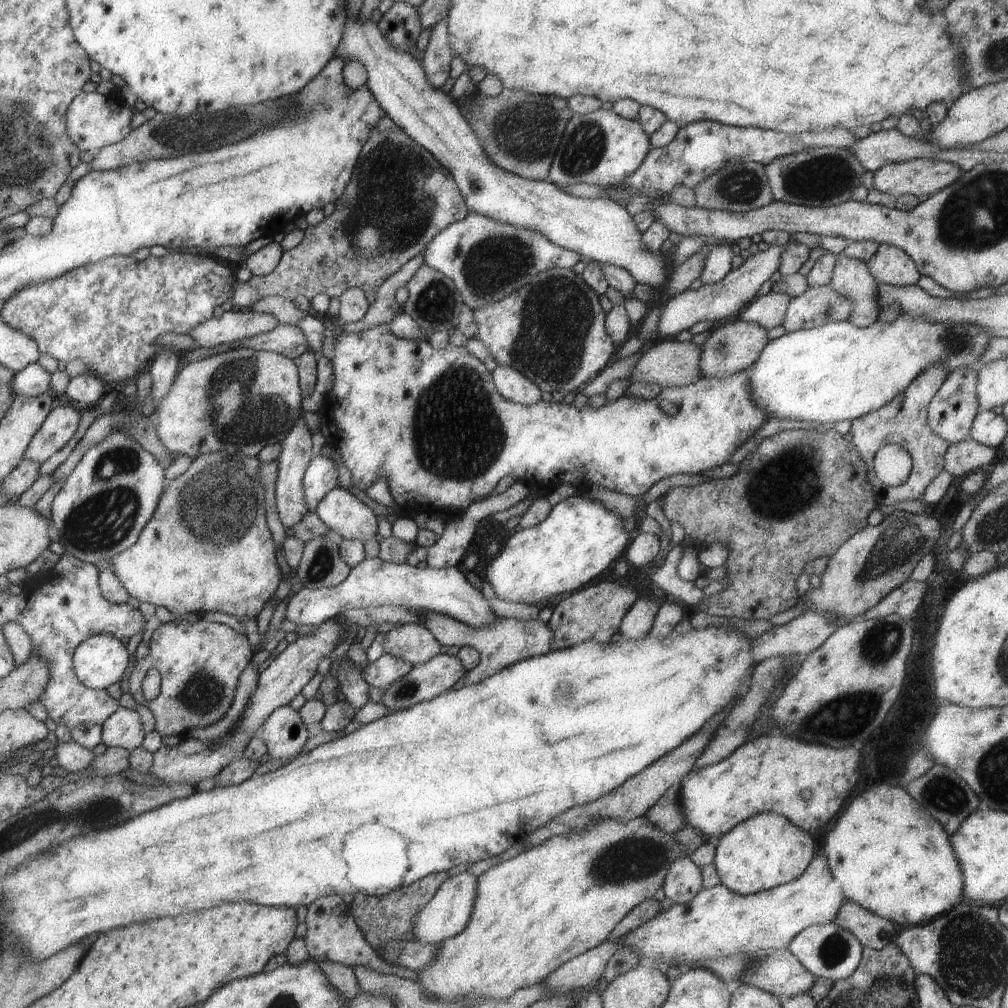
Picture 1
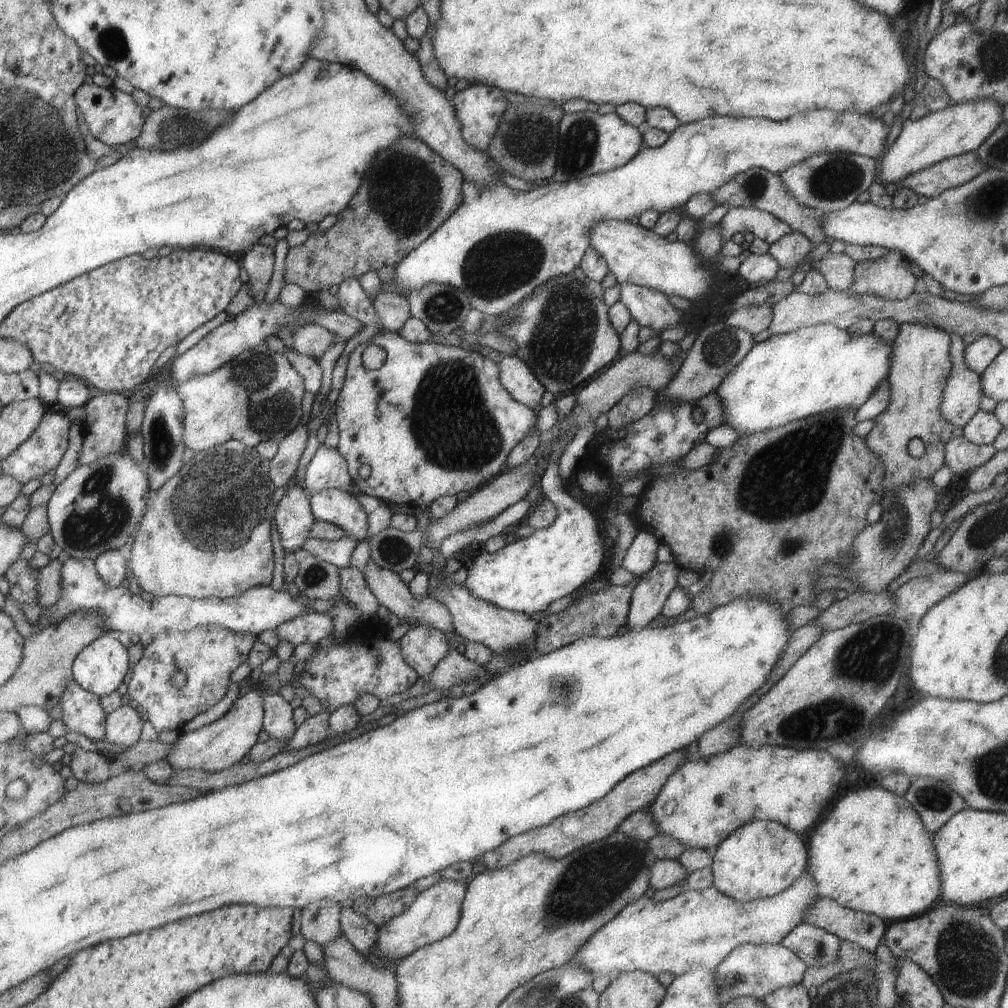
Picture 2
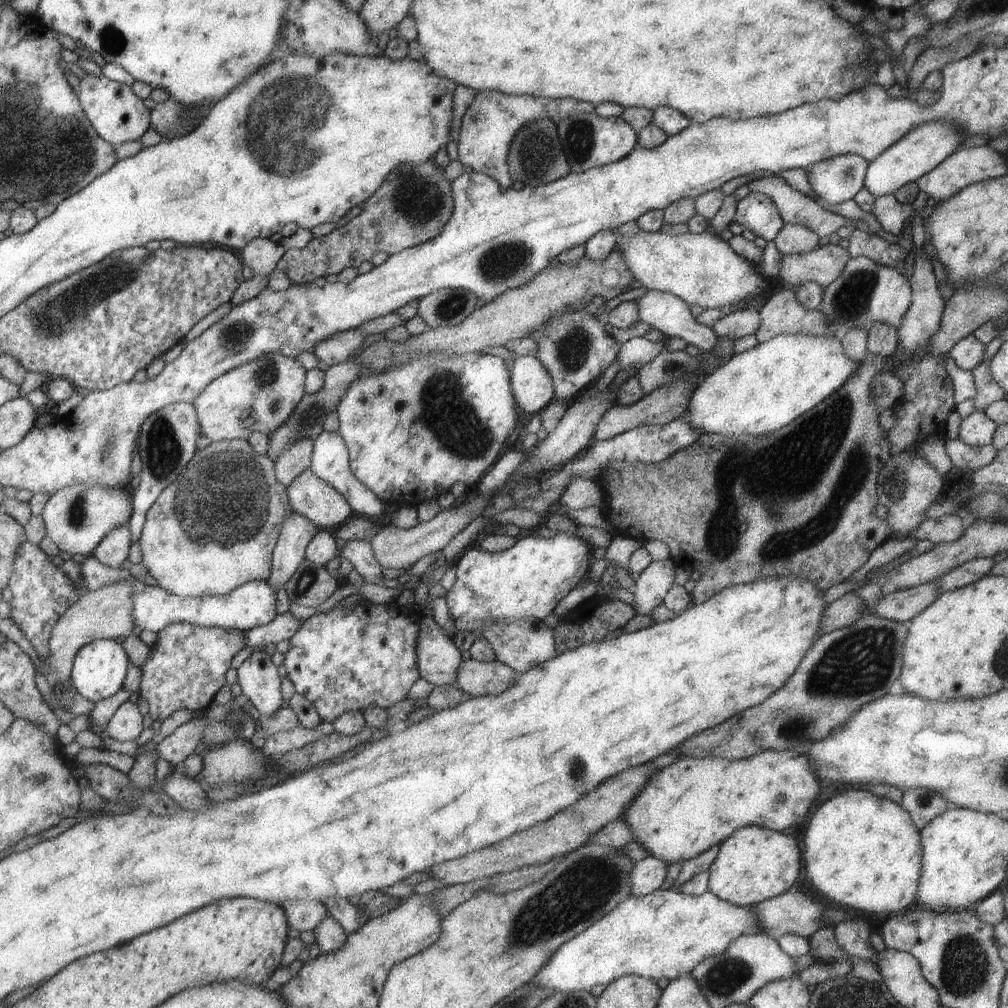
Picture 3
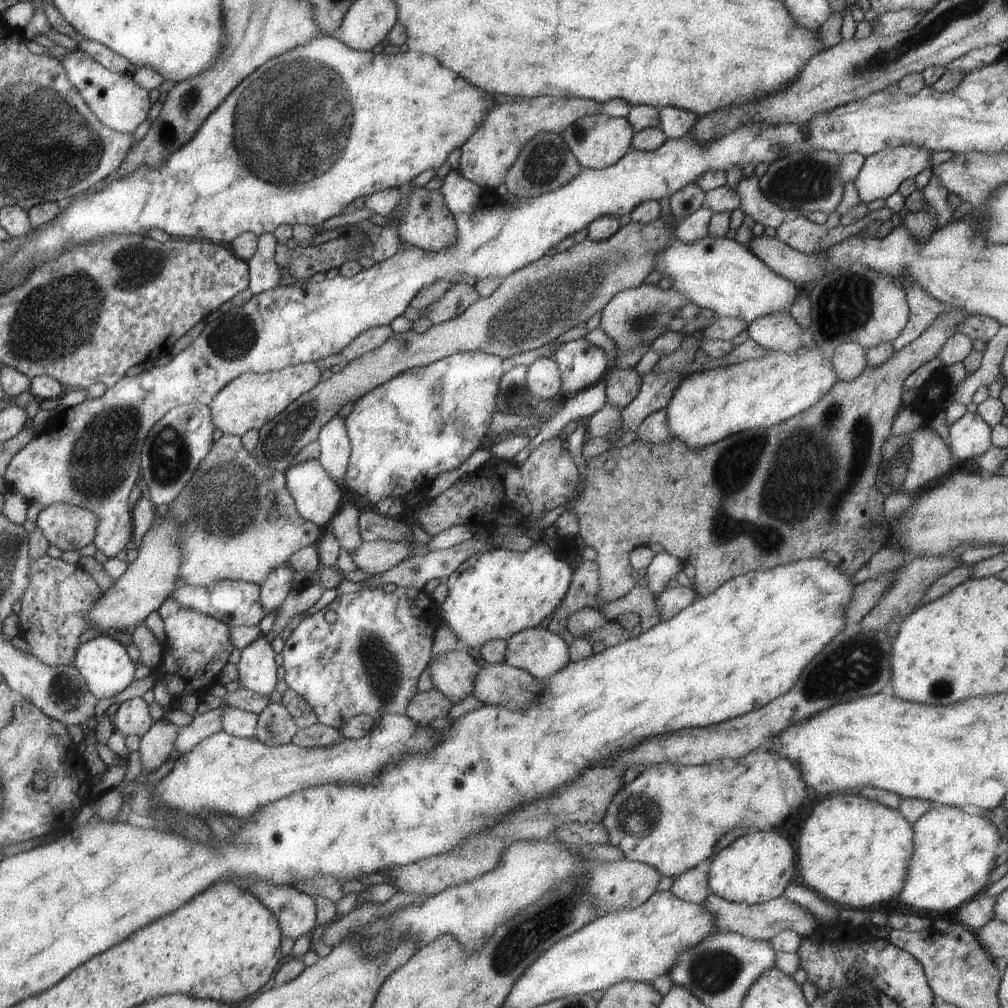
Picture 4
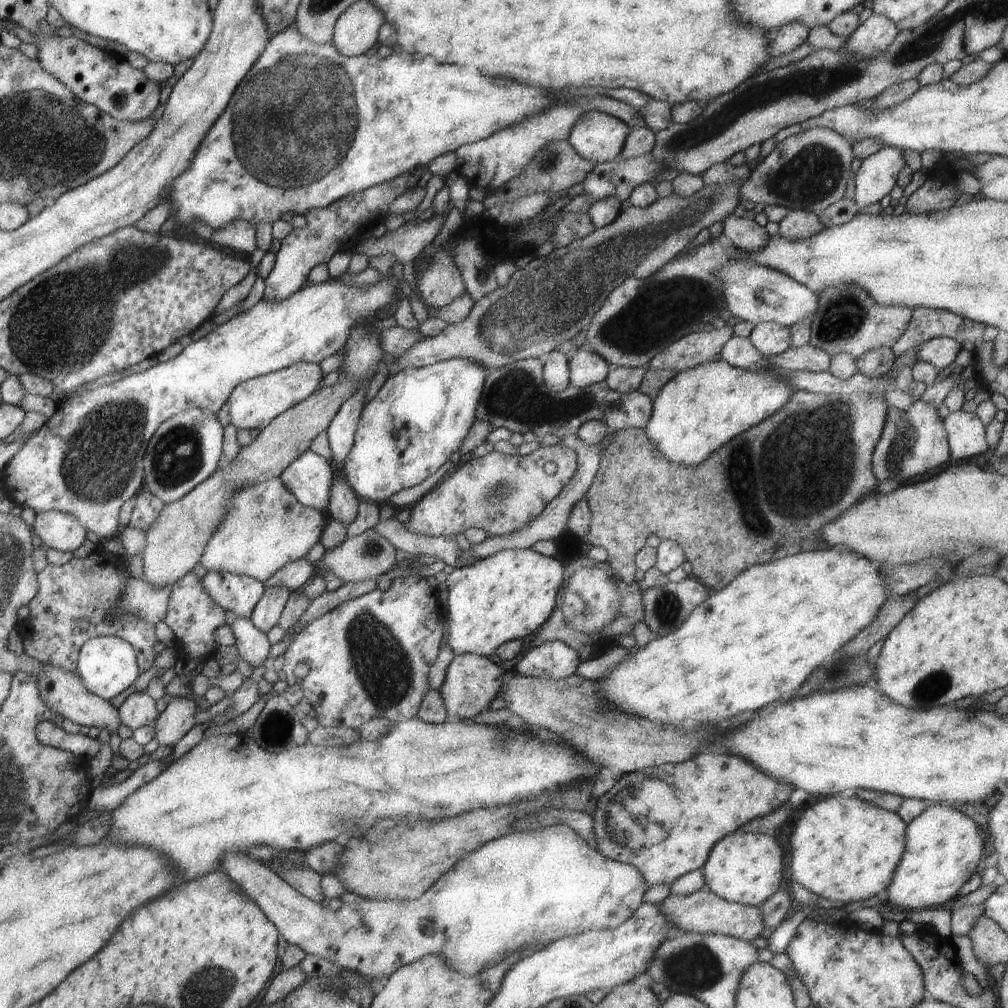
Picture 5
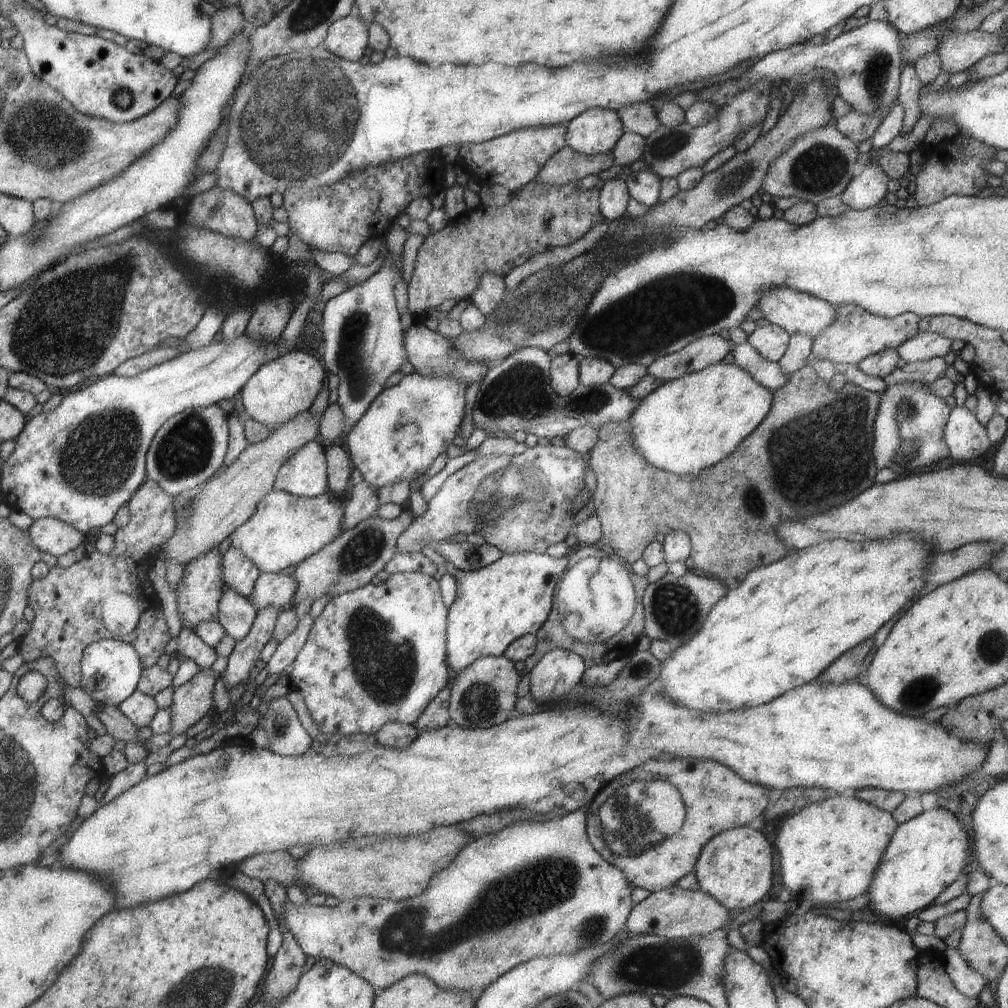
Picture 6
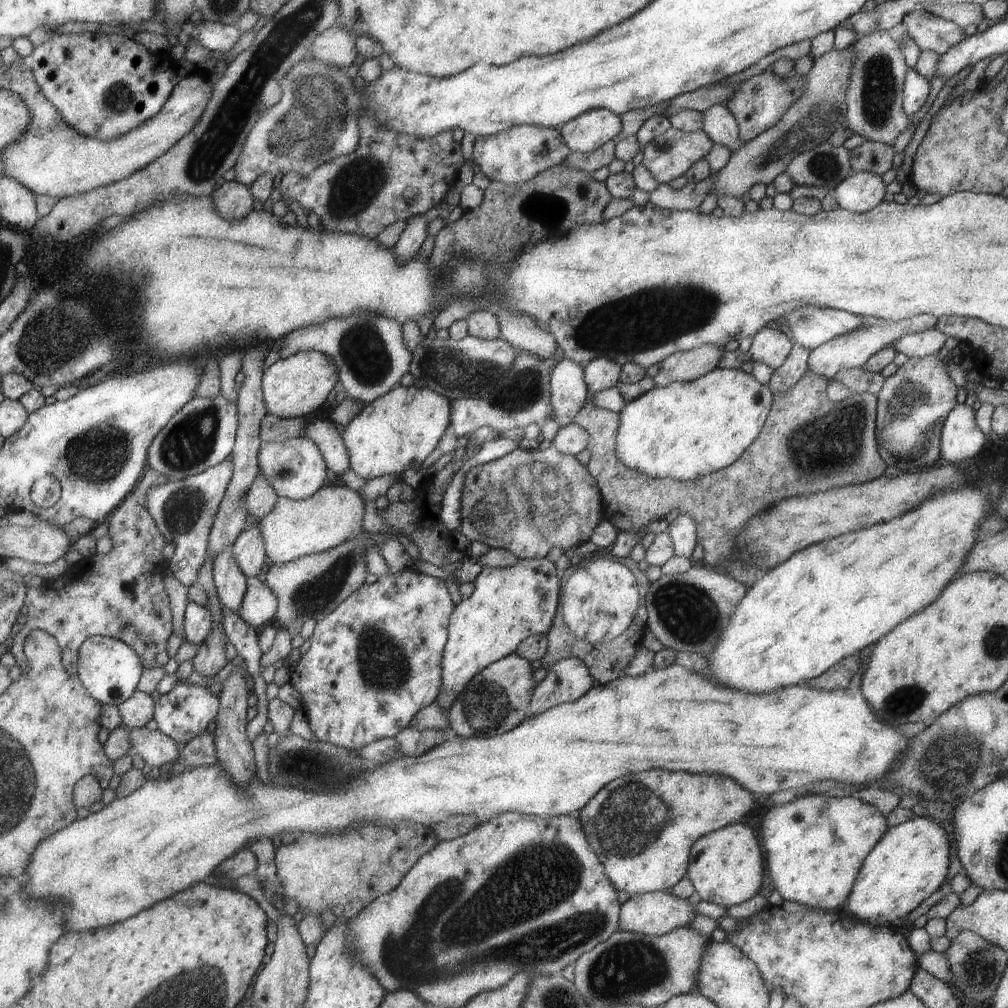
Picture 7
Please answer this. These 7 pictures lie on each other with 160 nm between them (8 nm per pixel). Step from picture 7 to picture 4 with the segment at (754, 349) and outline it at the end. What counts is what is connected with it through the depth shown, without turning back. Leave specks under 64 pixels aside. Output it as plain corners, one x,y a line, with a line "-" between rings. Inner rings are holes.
773,313
752,320
747,326
748,338
771,351
795,352
801,348
802,328
788,313

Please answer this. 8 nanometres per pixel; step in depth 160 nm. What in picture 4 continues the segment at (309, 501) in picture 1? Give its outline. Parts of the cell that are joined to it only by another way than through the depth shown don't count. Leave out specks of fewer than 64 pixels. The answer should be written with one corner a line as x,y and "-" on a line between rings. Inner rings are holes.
335,415
328,420
321,428
317,437
320,453
318,461
323,470
338,484
340,480
344,481
343,475
347,470
348,458
350,455
350,442
347,436
346,424
344,418

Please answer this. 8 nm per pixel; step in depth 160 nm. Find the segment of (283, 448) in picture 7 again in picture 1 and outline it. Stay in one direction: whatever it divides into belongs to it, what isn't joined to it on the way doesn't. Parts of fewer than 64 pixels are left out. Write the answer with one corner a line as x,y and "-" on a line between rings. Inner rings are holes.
342,487
327,492
316,504
314,513
343,539
363,543
378,538
375,513

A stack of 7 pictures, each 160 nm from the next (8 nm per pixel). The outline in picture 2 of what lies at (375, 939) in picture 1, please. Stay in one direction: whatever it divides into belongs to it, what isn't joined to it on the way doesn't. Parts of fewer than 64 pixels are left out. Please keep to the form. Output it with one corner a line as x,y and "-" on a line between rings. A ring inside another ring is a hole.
412,886
403,887
383,896
352,899
351,908
360,915
366,916
372,922
373,927
380,927
392,916
403,912
417,895

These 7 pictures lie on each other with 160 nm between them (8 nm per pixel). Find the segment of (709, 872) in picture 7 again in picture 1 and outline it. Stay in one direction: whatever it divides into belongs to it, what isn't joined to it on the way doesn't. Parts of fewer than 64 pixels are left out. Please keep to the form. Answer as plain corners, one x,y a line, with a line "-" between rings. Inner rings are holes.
761,813
750,816
732,826
723,836
714,842
715,865
719,882
731,892
750,895
788,883
797,878
808,866
815,854
815,842
812,833
799,830
790,820
775,813

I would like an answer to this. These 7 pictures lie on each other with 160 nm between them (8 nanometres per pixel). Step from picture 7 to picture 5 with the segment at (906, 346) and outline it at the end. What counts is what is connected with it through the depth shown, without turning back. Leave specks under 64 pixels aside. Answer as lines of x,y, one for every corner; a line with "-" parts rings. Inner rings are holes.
933,337
922,342
914,352
917,361
925,361
939,370
953,362
960,344
951,337

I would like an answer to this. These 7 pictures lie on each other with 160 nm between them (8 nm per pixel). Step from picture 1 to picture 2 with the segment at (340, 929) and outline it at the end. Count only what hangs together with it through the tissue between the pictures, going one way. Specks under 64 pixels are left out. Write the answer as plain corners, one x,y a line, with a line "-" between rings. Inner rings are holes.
329,899
311,901
300,908
300,932
305,940
323,946
343,935
338,921
340,908
340,904

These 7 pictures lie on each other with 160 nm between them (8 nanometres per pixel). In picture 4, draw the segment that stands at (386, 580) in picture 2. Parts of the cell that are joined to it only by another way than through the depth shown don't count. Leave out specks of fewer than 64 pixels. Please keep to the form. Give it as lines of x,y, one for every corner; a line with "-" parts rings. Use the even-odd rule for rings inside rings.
347,502
334,512
329,519
331,532
341,547
350,552
359,546
362,541
358,529
359,508
353,502

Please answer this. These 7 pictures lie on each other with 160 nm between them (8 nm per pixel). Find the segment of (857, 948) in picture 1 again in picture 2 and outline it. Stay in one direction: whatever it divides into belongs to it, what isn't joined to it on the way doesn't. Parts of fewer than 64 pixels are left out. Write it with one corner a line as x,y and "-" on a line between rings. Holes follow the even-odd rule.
797,923
780,944
795,953
807,967
822,967
837,958
840,938
820,928

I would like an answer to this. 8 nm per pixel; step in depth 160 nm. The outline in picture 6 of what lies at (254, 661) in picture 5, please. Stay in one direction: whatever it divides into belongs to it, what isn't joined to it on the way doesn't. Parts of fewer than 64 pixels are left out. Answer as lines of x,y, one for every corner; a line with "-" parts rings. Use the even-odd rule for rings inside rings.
227,585
222,588
216,620
229,636
235,640
243,638
249,632
255,615
256,610
247,597
232,591

